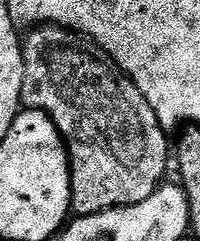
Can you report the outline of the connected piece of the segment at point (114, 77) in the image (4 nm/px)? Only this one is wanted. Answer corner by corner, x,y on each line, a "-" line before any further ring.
41,24
33,30
29,35
24,35
21,55
23,56
23,88
21,89
22,103
30,110
41,110
55,124
55,128
59,128
61,138
65,142
65,148
69,151
69,172
71,178
71,210
74,215
98,214
104,210
110,210
116,206
134,206
143,200
147,200
147,196
151,196
157,191
157,187
166,181
165,165
171,162
171,142
168,142
167,132
159,124
159,120
155,116
155,112
151,108
151,104
147,104
147,100
143,96
143,92
139,92
139,88
135,88
135,84
118,68
107,56
107,52
103,52
96,46
94,42
88,38
74,34
72,30
65,29
64,26
54,26
52,24

